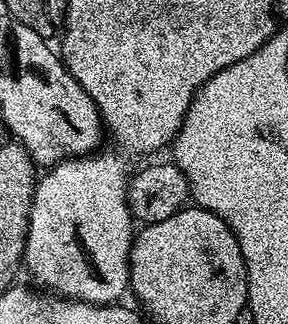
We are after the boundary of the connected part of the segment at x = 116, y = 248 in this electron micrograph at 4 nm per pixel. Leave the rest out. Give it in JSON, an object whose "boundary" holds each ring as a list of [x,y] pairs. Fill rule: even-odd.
{"boundary":[[[105,152],[56,162],[36,178],[23,262],[30,275],[46,285],[41,287],[62,298],[92,305],[112,305],[124,298],[121,296],[129,289],[129,252],[135,236],[135,218],[129,209],[130,170],[125,170],[125,161],[119,154]]]}

